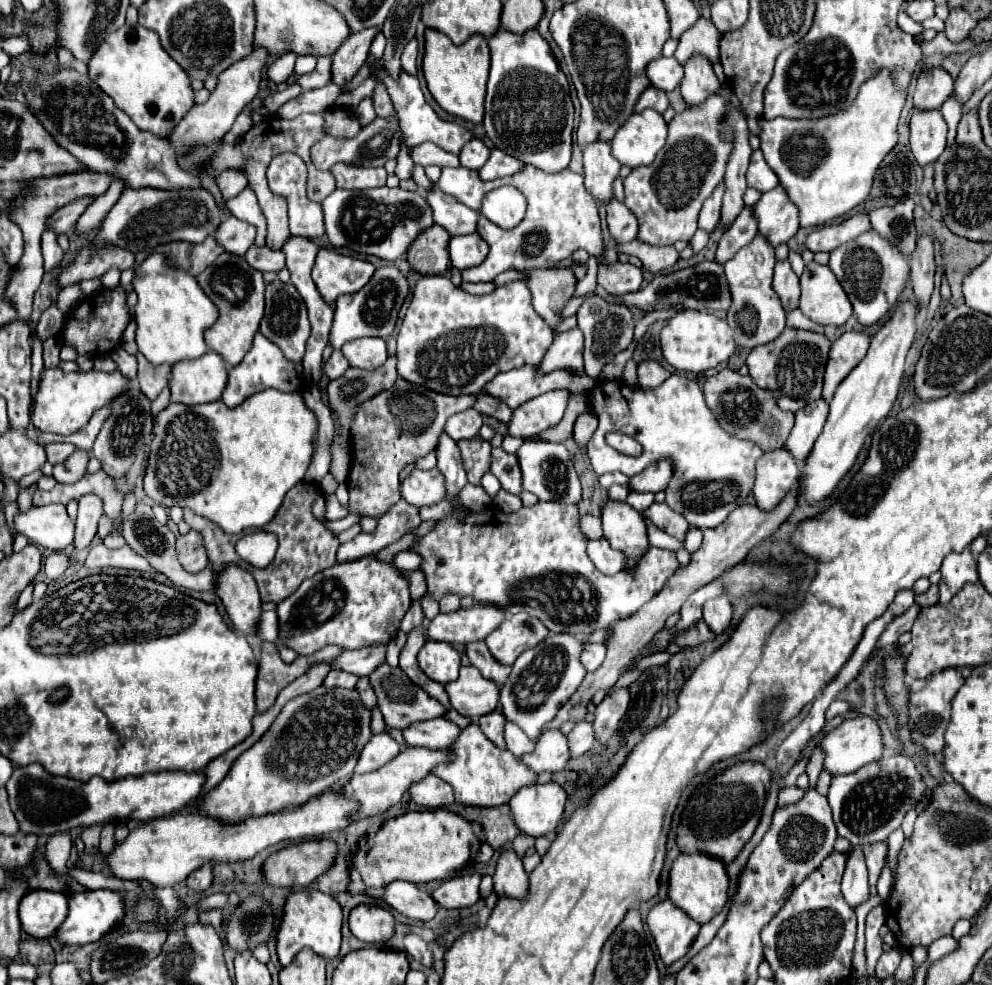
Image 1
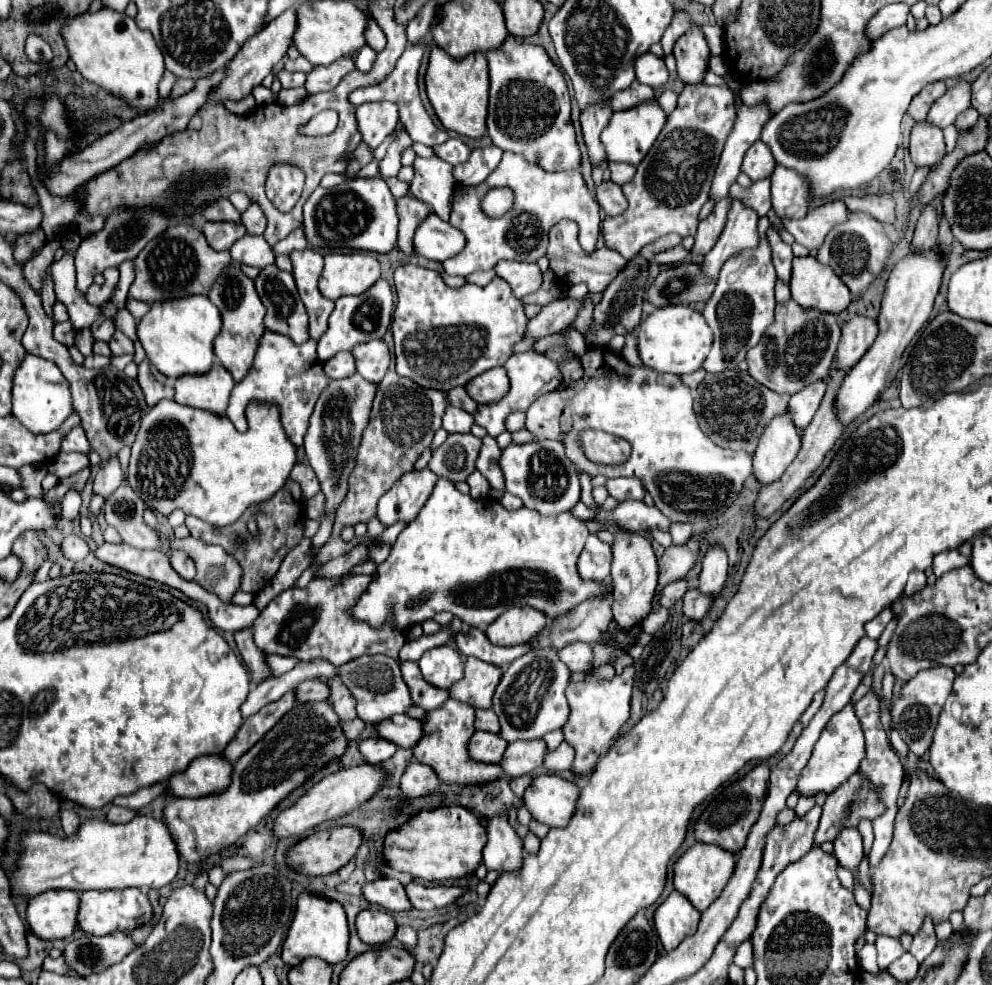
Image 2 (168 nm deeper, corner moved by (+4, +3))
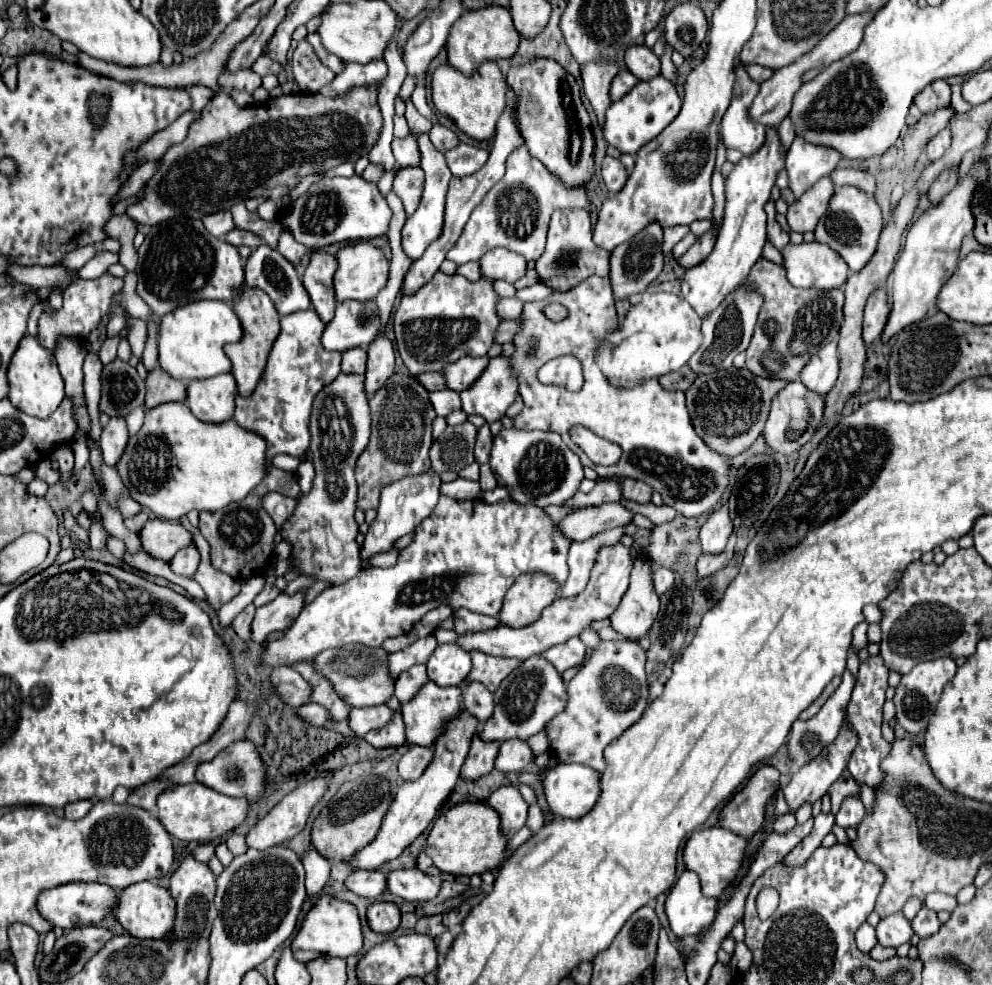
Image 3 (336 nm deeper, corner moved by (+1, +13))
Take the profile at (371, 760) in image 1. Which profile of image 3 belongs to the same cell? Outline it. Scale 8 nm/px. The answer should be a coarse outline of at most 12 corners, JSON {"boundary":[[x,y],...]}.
{"boundary":[[402,713],[378,731],[366,733],[370,745],[400,747],[404,745]]}

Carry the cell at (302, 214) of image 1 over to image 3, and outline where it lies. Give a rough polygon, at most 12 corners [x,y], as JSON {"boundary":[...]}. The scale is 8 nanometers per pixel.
{"boundary":[[282,233],[278,251],[294,267],[308,253],[290,233]]}

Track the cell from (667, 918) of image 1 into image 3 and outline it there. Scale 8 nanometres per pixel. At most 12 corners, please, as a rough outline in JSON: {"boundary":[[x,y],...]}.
{"boundary":[[684,871],[666,899],[676,937],[698,935],[714,921],[718,901],[702,895]]}

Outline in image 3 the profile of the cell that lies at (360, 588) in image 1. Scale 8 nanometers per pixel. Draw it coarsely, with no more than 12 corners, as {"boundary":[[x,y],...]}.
{"boundary":[[306,589],[280,593],[258,607],[250,639],[264,643],[268,633],[288,629],[304,609]]}

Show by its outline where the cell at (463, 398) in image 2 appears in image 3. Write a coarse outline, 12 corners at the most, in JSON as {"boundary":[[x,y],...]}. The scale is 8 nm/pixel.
{"boundary":[[440,373],[412,375],[428,391],[444,389]]}

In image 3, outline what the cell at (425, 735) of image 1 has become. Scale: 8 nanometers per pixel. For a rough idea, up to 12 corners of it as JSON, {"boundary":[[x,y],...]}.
{"boundary":[[386,705],[350,709],[348,727],[356,737],[380,729],[392,719]]}

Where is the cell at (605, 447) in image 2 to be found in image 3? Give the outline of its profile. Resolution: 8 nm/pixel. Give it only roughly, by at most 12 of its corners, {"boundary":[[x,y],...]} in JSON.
{"boundary":[[584,427],[570,437],[594,463],[612,465],[620,447]]}

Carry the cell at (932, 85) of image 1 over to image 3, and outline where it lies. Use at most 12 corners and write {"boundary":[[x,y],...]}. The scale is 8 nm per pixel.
{"boundary":[[934,81],[916,97],[922,113],[950,105],[950,85]]}

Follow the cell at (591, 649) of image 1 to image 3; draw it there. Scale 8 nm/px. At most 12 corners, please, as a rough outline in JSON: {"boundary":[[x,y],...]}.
{"boundary":[[580,637],[542,651],[558,673],[576,667],[586,647]]}

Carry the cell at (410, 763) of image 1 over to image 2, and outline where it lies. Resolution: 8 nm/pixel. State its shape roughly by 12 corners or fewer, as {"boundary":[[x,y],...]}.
{"boundary":[[339,769],[283,809],[273,833],[299,835],[375,797],[389,771]]}

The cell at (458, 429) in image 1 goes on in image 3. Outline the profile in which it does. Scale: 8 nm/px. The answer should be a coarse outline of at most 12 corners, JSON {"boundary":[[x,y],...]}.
{"boundary":[[450,389],[430,393],[434,411],[442,417],[462,409],[460,395]]}

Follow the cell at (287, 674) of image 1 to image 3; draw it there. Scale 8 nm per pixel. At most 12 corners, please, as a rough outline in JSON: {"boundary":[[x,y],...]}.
{"boundary":[[254,605],[248,607],[234,619],[232,629],[244,641],[250,641],[250,629]]}

